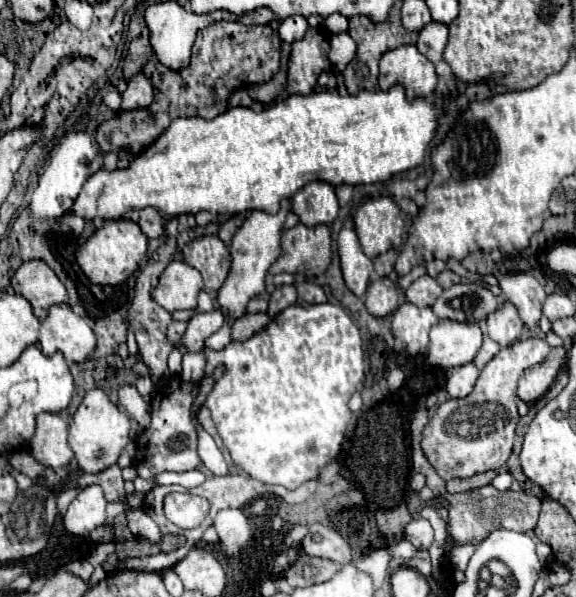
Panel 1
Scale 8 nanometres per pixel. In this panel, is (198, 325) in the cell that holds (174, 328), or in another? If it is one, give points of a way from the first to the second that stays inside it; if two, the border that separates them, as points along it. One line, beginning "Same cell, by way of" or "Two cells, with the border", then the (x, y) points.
Two cells, with the border (174, 345), (178, 344), (179, 340), (182, 339), (182, 335), (185, 333), (187, 327), (187, 322)

